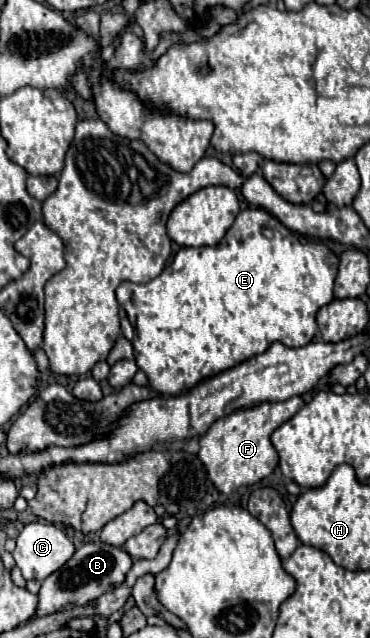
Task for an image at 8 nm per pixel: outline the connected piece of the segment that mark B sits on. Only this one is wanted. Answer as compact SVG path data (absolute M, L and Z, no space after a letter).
M102 542L84 544L82 548L78 548L74 552L74 556L58 572L50 574L44 580L40 594L38 594L40 604L38 604L36 614L46 616L46 614L52 614L58 610L72 608L72 606L86 606L86 604L94 602L96 598L100 598L102 594L110 592L112 588L120 586L126 580L126 574L130 568L132 568L132 558L122 548L102 544Z

